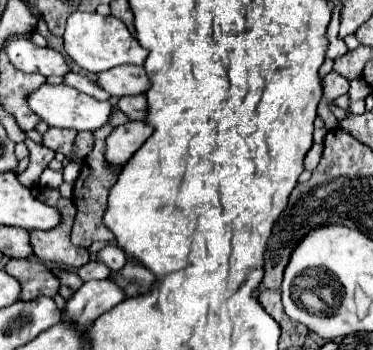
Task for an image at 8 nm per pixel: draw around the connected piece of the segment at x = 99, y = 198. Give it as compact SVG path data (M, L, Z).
M106 124L102 126L100 130L94 132L96 136L96 144L94 144L94 150L84 158L82 162L82 170L80 170L80 176L78 180L74 182L74 194L72 194L72 200L78 208L78 214L76 214L76 224L72 228L72 244L76 246L84 246L84 248L90 248L94 242L112 242L114 240L114 234L106 228L106 224L102 222L102 214L106 212L106 202L108 202L108 192L110 188L114 186L114 182L118 180L120 172L122 172L122 166L110 166L104 158L104 144L106 144L106 138L108 134L114 130L112 124Z

